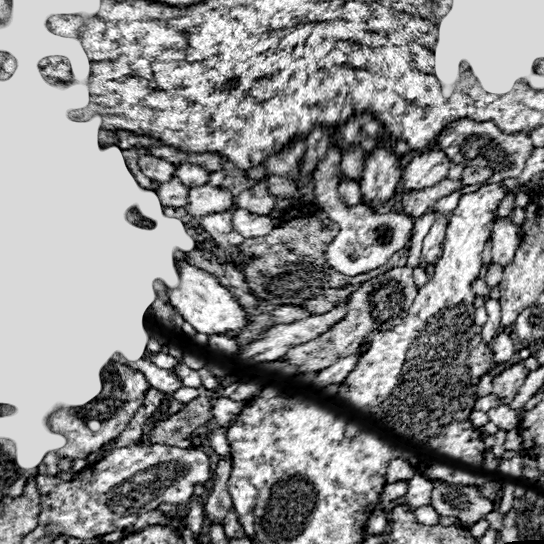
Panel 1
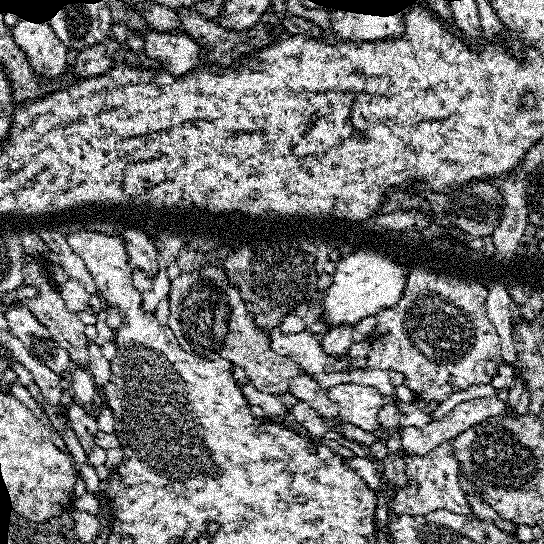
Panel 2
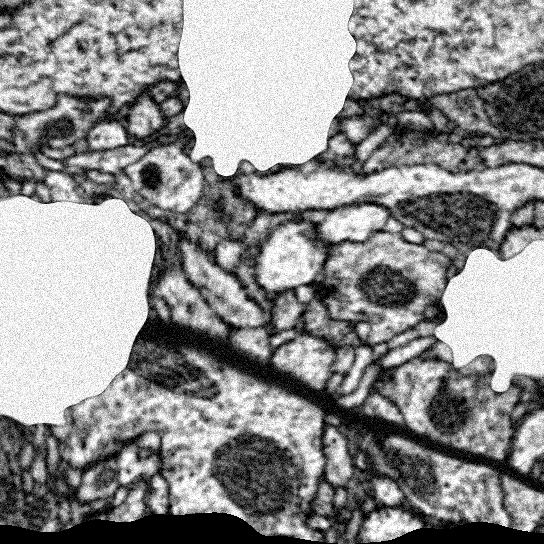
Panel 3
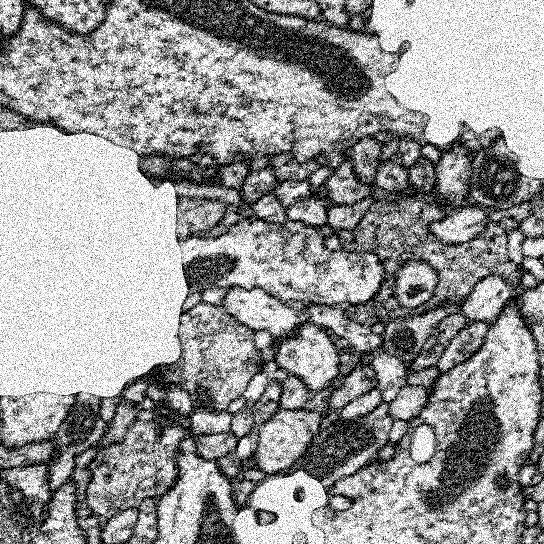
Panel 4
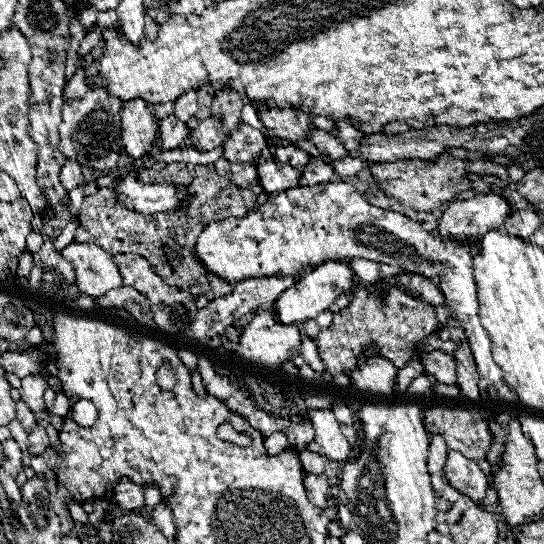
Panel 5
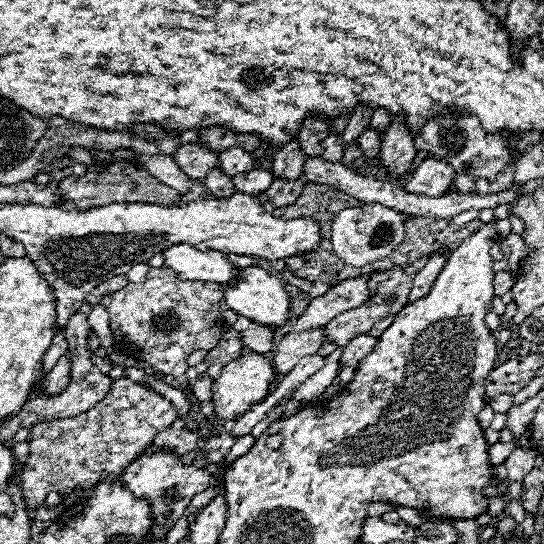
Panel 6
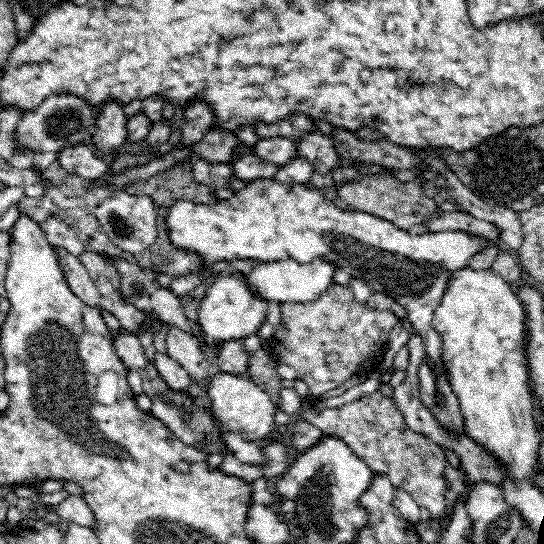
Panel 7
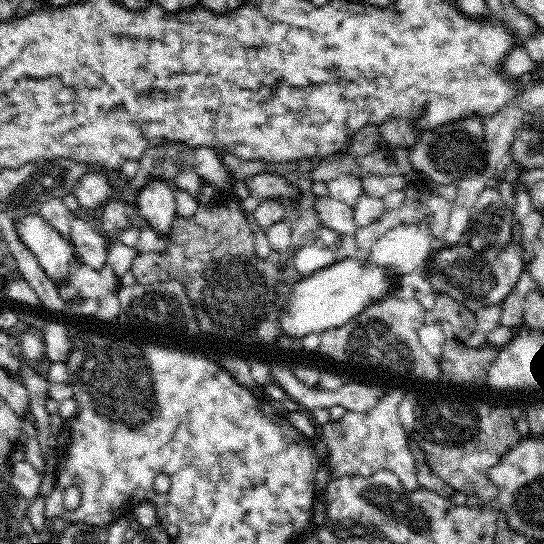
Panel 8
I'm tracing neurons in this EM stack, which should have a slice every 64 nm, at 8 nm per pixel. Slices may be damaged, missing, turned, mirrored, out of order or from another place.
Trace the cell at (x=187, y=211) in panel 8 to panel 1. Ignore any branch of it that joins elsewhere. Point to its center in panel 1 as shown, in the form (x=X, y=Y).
(x=350, y=194)

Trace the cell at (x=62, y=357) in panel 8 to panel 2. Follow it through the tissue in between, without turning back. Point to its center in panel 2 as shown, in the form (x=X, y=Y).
(x=99, y=367)

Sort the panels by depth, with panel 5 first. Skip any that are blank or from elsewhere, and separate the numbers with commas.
5, 4, 7, 6, 3, 1, 2, 8

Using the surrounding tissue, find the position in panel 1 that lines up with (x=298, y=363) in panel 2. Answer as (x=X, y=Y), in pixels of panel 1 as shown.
(x=277, y=355)

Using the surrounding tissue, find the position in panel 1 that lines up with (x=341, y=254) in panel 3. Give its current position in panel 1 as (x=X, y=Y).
(x=167, y=298)

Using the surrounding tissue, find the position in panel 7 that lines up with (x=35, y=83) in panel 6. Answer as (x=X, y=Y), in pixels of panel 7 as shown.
(x=457, y=116)

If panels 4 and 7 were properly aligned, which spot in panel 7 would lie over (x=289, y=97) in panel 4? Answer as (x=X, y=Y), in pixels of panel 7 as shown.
(x=295, y=54)

